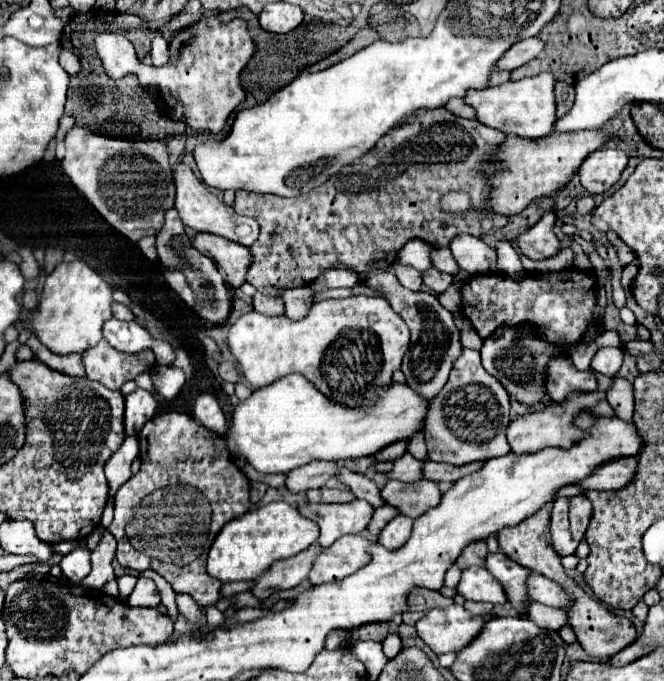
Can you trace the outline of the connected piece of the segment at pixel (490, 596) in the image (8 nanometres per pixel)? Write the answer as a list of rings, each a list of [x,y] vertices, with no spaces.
[[[470,566],[462,572],[462,578],[458,582],[458,594],[466,600],[478,600],[478,602],[492,602],[492,604],[504,604],[506,594],[504,588],[488,574],[482,566]]]

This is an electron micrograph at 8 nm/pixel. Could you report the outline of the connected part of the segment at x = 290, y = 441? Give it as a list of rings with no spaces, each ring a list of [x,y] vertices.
[[[288,374],[272,386],[254,390],[246,400],[232,408],[228,428],[222,440],[232,458],[240,454],[246,464],[258,472],[272,474],[304,466],[312,460],[346,460],[364,454],[374,454],[396,438],[408,440],[422,424],[428,402],[404,384],[392,382],[388,390],[380,390],[384,398],[372,410],[348,410],[328,402],[302,374]]]

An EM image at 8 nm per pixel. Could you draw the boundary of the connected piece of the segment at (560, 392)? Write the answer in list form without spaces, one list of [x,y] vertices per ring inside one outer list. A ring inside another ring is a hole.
[[[558,358],[550,366],[548,374],[548,394],[554,402],[564,402],[574,390],[582,392],[596,392],[598,382],[592,370],[576,370],[570,358]]]

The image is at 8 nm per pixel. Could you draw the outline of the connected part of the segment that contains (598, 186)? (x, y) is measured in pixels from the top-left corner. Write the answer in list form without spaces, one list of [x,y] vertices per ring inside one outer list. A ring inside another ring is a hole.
[[[600,148],[582,162],[578,176],[582,186],[590,194],[602,194],[620,180],[620,174],[626,168],[626,164],[626,152],[618,148]]]

